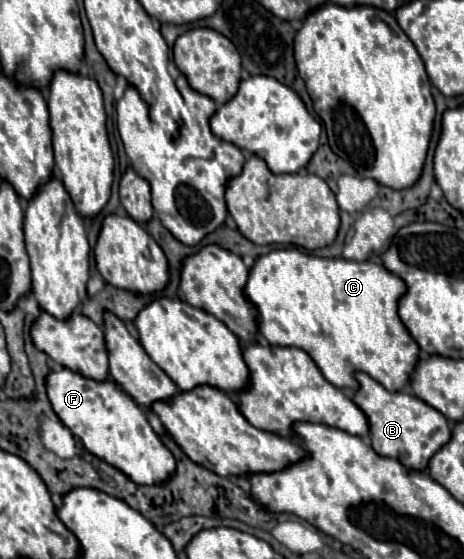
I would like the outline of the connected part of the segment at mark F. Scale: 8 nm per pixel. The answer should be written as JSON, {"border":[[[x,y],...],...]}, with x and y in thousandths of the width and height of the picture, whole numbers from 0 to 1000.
{"border":[[[153,660],[110,664],[97,678],[101,710],[136,760],[175,785],[183,803],[235,832],[269,843],[291,864],[356,864],[377,821],[308,746],[304,728],[248,682],[188,678]]]}

